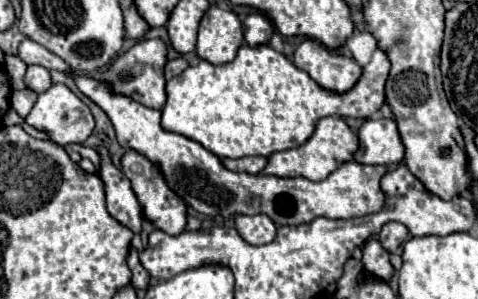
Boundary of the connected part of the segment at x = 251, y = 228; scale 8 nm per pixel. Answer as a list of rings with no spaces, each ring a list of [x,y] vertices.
[[[256,214],[256,216],[236,216],[234,222],[236,222],[238,234],[248,244],[254,244],[254,246],[268,244],[276,236],[274,222],[268,216],[264,216],[264,214]]]

